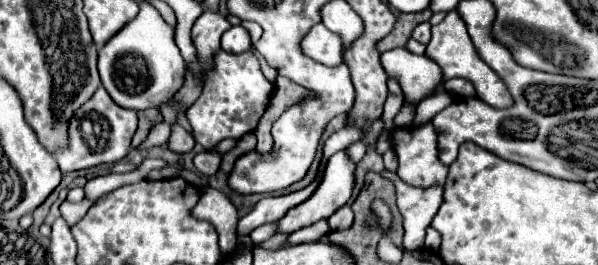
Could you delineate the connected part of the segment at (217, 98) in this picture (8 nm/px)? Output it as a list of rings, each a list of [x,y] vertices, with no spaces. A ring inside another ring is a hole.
[[[218,50],[214,54],[214,66],[204,72],[204,90],[200,98],[186,110],[186,118],[194,130],[194,140],[212,150],[220,140],[240,140],[244,134],[254,132],[260,116],[268,108],[274,84],[262,74],[260,62],[252,50],[242,54],[230,54]]]

